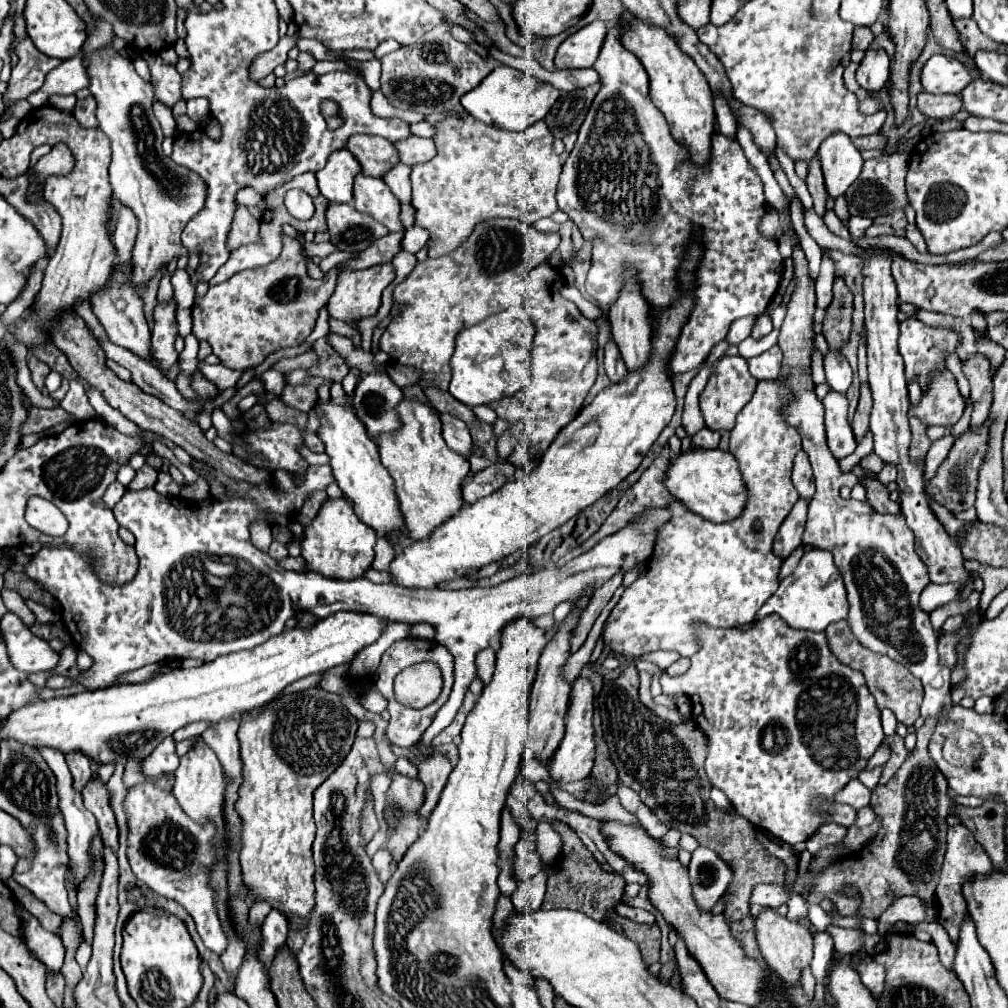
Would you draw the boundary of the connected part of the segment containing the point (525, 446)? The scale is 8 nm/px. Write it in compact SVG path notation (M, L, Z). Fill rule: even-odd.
M546 262L528 274L524 306L536 326L532 348L532 382L518 394L490 404L498 418L512 422L510 432L514 436L514 452L508 460L518 468L522 468L522 458L526 452L546 452L552 438L576 418L588 390L596 380L596 324L594 320L582 316L574 302L560 296L560 286L562 276Z

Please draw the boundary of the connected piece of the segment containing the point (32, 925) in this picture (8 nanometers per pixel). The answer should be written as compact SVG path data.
M20 906L20 914L22 914L22 928L28 950L32 950L50 970L60 970L66 954L62 940L56 934L46 932L40 926L40 922L34 916L30 916L22 906Z

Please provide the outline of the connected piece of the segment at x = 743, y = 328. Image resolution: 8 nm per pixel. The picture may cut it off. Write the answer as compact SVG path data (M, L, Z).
M748 316L748 318L740 318L740 320L736 320L736 322L732 324L732 328L730 328L730 332L728 332L726 340L728 340L730 344L738 346L744 338L748 338L748 336L750 336L752 326L756 324L756 320L758 320L758 316Z

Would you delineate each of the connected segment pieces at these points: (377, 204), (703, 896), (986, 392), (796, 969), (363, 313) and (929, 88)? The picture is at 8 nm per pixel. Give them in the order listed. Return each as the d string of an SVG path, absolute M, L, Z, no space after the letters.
M356 174L352 204L358 212L372 214L390 232L400 232L402 230L402 222L398 218L400 202L388 190L388 186L382 182L382 178Z
M698 846L690 860L690 880L696 902L710 910L732 882L732 868L710 848Z
M976 354L962 364L966 378L970 380L970 398L972 398L972 422L970 426L980 426L992 406L992 366L990 360L982 354Z
M764 908L756 916L756 942L766 964L788 982L798 982L802 968L812 962L812 934L804 926L788 922L774 908Z
M376 264L372 268L364 268L364 270L348 270L346 266L338 268L338 284L336 290L332 294L332 298L328 300L328 312L332 318L344 320L348 324L354 324L362 318L374 316L378 312L380 306L380 298L384 288L396 278L394 274L394 266L388 264Z
M936 54L922 70L924 90L930 94L958 94L972 82L968 66L960 60Z

